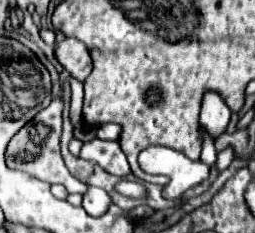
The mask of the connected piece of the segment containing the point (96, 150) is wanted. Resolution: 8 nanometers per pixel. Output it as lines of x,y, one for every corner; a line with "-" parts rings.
88,141
84,143
78,157
100,165
106,173
116,175
120,179
130,175
130,165
126,161
126,155
122,153
116,141

